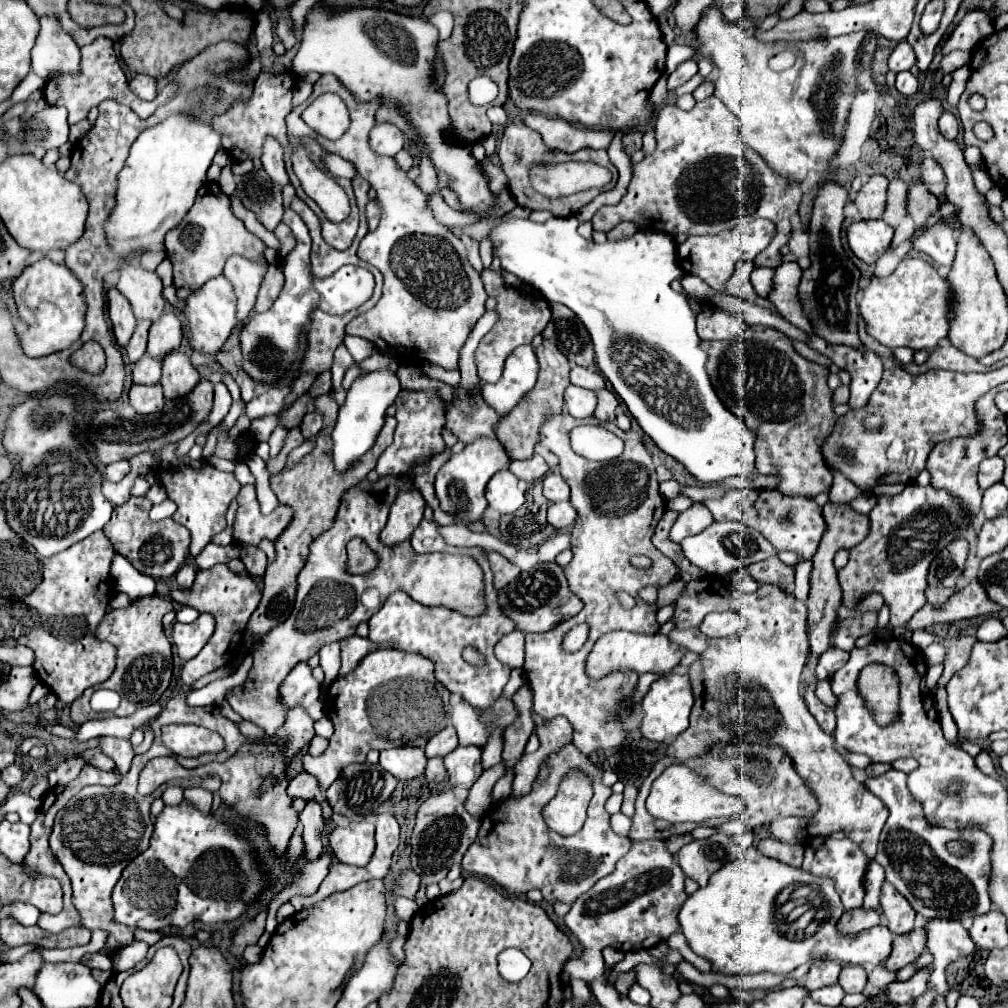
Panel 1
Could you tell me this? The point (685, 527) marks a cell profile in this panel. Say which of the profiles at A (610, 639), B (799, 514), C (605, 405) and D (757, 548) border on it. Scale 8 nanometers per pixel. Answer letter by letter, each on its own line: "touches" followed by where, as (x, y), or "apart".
A: apart
B: touches (710, 511)
C: apart
D: touches (697, 533)

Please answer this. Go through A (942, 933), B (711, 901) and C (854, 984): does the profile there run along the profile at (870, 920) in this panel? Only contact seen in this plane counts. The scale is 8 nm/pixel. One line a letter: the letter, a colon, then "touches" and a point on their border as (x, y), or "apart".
A: apart
B: touches (852, 933)
C: apart

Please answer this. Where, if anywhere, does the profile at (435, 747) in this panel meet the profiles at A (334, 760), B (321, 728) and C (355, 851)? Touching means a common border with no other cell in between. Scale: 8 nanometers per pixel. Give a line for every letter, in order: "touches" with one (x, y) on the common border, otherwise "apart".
A: touches (435, 733)
B: apart
C: apart

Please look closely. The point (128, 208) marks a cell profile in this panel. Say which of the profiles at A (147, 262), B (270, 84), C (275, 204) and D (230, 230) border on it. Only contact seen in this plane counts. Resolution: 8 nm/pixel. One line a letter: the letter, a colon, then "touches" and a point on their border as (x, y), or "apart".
A: touches (151, 252)
B: touches (218, 134)
C: apart
D: touches (184, 216)

